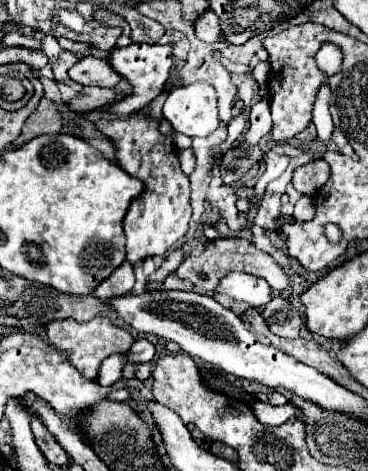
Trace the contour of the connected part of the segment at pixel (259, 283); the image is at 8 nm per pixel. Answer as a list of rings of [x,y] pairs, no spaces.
[[[230,272],[226,274],[214,292],[222,292],[234,300],[248,302],[252,308],[262,308],[272,300],[272,288],[268,288],[268,282],[264,278],[246,274],[246,272]]]

